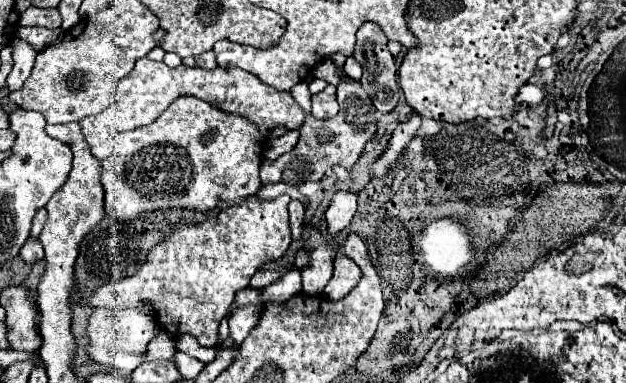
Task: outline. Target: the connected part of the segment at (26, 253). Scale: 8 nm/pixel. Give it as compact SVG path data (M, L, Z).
M27 238L25 240L25 244L21 246L21 250L19 250L19 258L21 260L25 260L27 264L31 264L31 262L35 262L35 260L39 260L43 256L43 246L41 246L41 242L37 240L37 238Z

